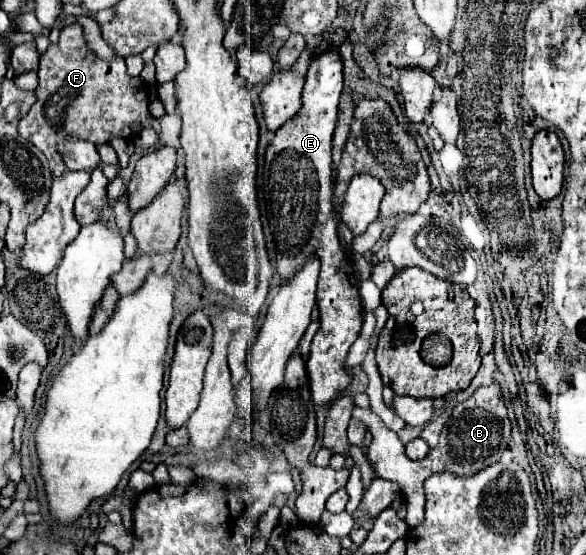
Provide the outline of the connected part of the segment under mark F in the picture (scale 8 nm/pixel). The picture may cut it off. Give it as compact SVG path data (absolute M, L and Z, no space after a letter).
M63 27L59 41L55 45L49 45L47 53L41 57L37 103L31 107L27 117L23 117L19 121L19 135L23 139L31 141L37 149L41 149L45 153L49 167L53 171L53 177L59 177L65 171L65 163L57 155L55 147L57 147L57 143L61 141L63 135L73 133L81 139L87 139L95 145L101 145L101 143L107 143L107 139L113 137L113 135L131 139L135 135L139 123L145 123L145 127L153 127L155 131L159 131L159 121L149 115L147 105L149 105L149 95L147 95L147 87L145 87L143 79L131 77L127 73L123 57L117 57L113 61L101 61L87 49L87 45L83 41L81 27Z

